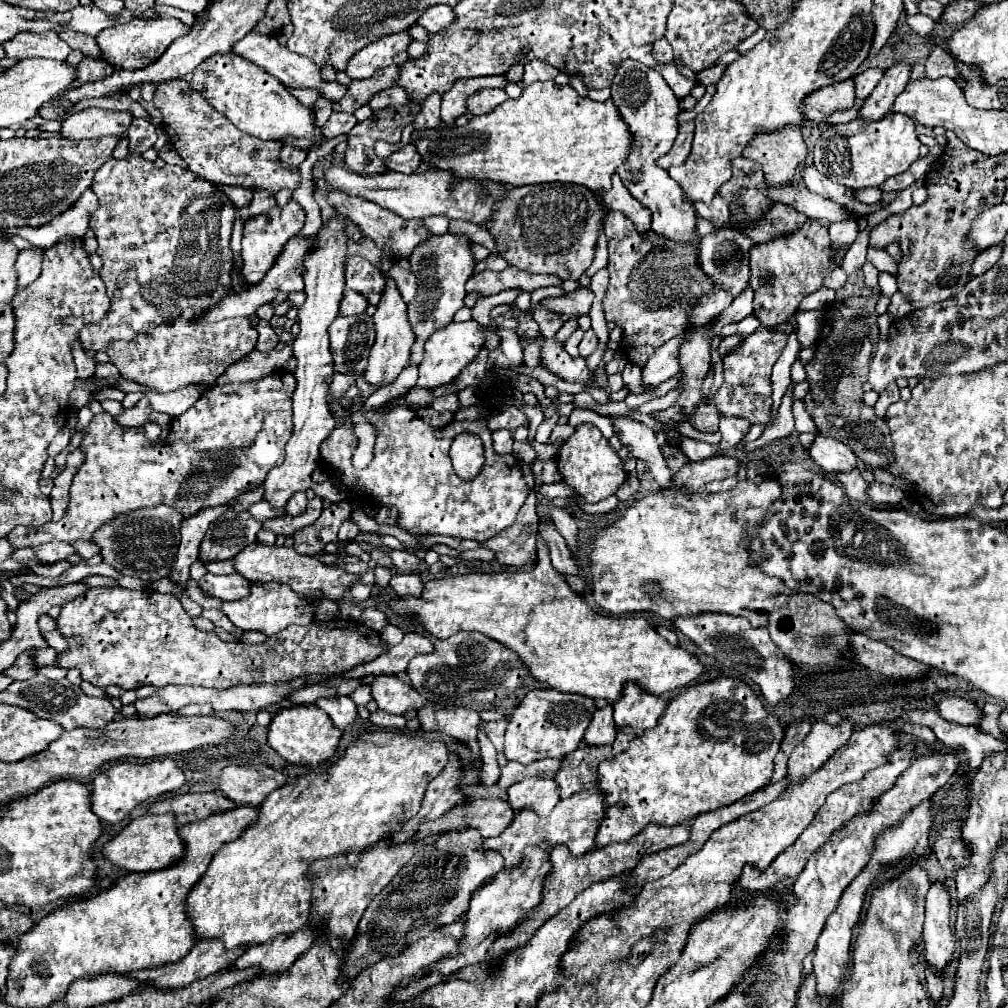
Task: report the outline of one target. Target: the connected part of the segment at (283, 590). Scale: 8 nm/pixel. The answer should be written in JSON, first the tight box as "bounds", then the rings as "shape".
{"bounds":[222,585,316,637],"shape":[[[254,585],[252,587],[252,595],[248,599],[224,603],[222,611],[242,631],[260,631],[266,637],[270,637],[270,635],[280,633],[282,629],[286,629],[292,623],[310,625],[314,621],[316,603],[308,603],[308,599],[296,595],[288,585],[280,585],[276,589],[264,589],[260,585]]]}

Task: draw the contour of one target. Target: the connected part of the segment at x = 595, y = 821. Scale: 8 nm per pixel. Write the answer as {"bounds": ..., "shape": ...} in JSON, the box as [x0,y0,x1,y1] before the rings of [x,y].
{"bounds":[486,787,604,867],"shape":[[[588,787],[568,799],[560,799],[558,805],[554,807],[554,811],[540,819],[536,817],[532,811],[520,811],[514,813],[512,823],[506,827],[504,833],[500,833],[496,839],[492,839],[492,849],[486,851],[496,851],[504,857],[504,867],[514,867],[522,863],[524,857],[524,849],[526,847],[554,847],[554,845],[566,845],[572,855],[580,857],[586,851],[590,851],[594,847],[594,835],[596,835],[596,827],[600,825],[600,819],[604,817],[604,799],[598,791],[598,787]]]}

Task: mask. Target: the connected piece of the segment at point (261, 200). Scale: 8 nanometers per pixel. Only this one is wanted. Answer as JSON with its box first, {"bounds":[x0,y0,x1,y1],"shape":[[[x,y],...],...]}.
{"bounds":[248,191,276,215],"shape":[[[264,191],[264,193],[256,193],[256,201],[252,201],[248,207],[250,207],[252,215],[260,215],[260,213],[268,211],[274,205],[276,205],[276,199],[272,197],[272,193]]]}

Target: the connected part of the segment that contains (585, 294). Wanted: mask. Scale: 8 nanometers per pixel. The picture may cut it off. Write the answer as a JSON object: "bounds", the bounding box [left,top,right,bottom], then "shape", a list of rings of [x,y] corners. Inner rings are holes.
{"bounds":[540,289,592,315],"shape":[[[578,289],[574,293],[566,293],[560,297],[546,297],[540,303],[544,303],[544,307],[548,307],[550,311],[556,311],[560,315],[586,315],[590,311],[592,305],[592,291],[586,289]]]}

